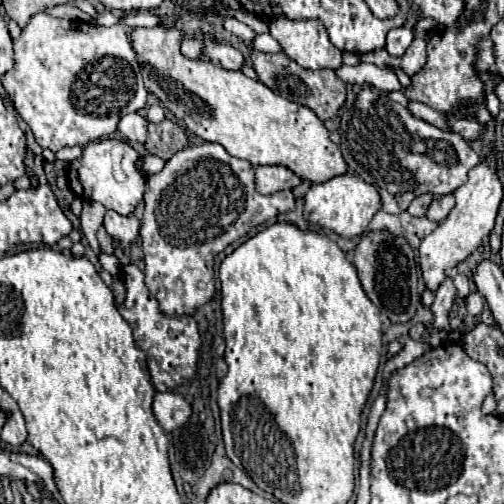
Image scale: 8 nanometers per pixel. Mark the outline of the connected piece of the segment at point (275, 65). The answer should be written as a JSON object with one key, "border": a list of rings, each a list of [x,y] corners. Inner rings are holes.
{"border":[[[252,51],[250,61],[254,65],[254,71],[258,73],[260,81],[270,87],[274,93],[304,105],[308,109],[312,109],[320,121],[328,121],[332,117],[336,117],[338,109],[344,105],[346,101],[346,83],[334,73],[334,71],[326,71],[326,69],[318,69],[318,71],[310,71],[304,67],[298,67],[298,63],[286,59],[282,53],[258,53]]]}

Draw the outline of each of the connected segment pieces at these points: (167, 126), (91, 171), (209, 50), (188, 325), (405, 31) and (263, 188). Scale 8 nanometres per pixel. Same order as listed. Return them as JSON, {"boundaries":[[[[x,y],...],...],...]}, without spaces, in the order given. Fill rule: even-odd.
{"boundaries":[[[[168,119],[162,121],[162,123],[158,123],[158,125],[150,123],[146,149],[152,155],[158,155],[164,161],[168,161],[174,153],[178,153],[186,145],[188,145],[188,137],[186,137],[184,129],[178,123],[172,123]]],[[[100,139],[84,145],[78,167],[78,183],[82,185],[82,195],[120,215],[130,215],[146,191],[146,177],[138,171],[138,161],[138,151],[120,139]]],[[[204,35],[204,55],[214,63],[214,65],[222,65],[224,69],[232,69],[232,71],[240,71],[246,63],[244,55],[230,47],[230,45],[222,45],[218,41],[214,41],[210,35]]],[[[126,265],[122,269],[122,279],[128,287],[128,293],[126,293],[126,301],[118,309],[134,331],[136,347],[140,347],[148,357],[148,371],[152,375],[154,387],[158,391],[166,391],[180,385],[186,379],[192,379],[196,373],[196,361],[200,349],[200,335],[194,317],[190,315],[172,317],[162,313],[156,297],[148,291],[144,283],[144,273],[136,265]]],[[[408,27],[392,29],[388,33],[388,37],[386,37],[386,51],[390,55],[398,57],[398,55],[402,55],[408,49],[408,45],[412,43],[412,39],[414,39],[414,31],[412,29],[408,29]]],[[[282,165],[256,167],[256,187],[262,195],[270,195],[282,189],[294,189],[300,183],[302,179],[288,167],[282,167]]]]}

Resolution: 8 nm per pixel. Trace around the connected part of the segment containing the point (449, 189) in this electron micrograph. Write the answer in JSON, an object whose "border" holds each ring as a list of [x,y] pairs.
{"border":[[[364,85],[354,105],[342,113],[340,137],[340,151],[350,171],[374,185],[382,197],[382,209],[394,215],[406,211],[424,193],[438,197],[454,193],[466,183],[470,167],[480,163],[480,157],[462,135],[442,131],[414,117],[406,107],[370,85]]]}

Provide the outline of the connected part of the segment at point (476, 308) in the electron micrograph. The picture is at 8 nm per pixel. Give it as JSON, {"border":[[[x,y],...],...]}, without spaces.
{"border":[[[470,293],[470,295],[466,297],[466,311],[468,311],[470,315],[478,317],[480,311],[482,311],[482,307],[484,307],[484,301],[482,301],[480,293]]]}

